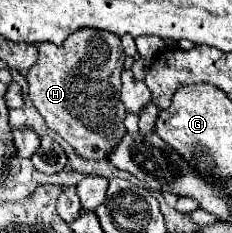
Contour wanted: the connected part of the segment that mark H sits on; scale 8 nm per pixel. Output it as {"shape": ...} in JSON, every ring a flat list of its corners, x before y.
{"shape":[[77,29,73,35,65,39,63,45,39,43,37,45,39,59,25,75,29,83,29,99,37,107,37,111,45,117,47,125,59,133,81,157,85,159,105,159,107,151,119,143,125,135,125,107,119,99,121,87,121,69,125,63,125,51,121,47,121,39,109,31,99,29]]}

